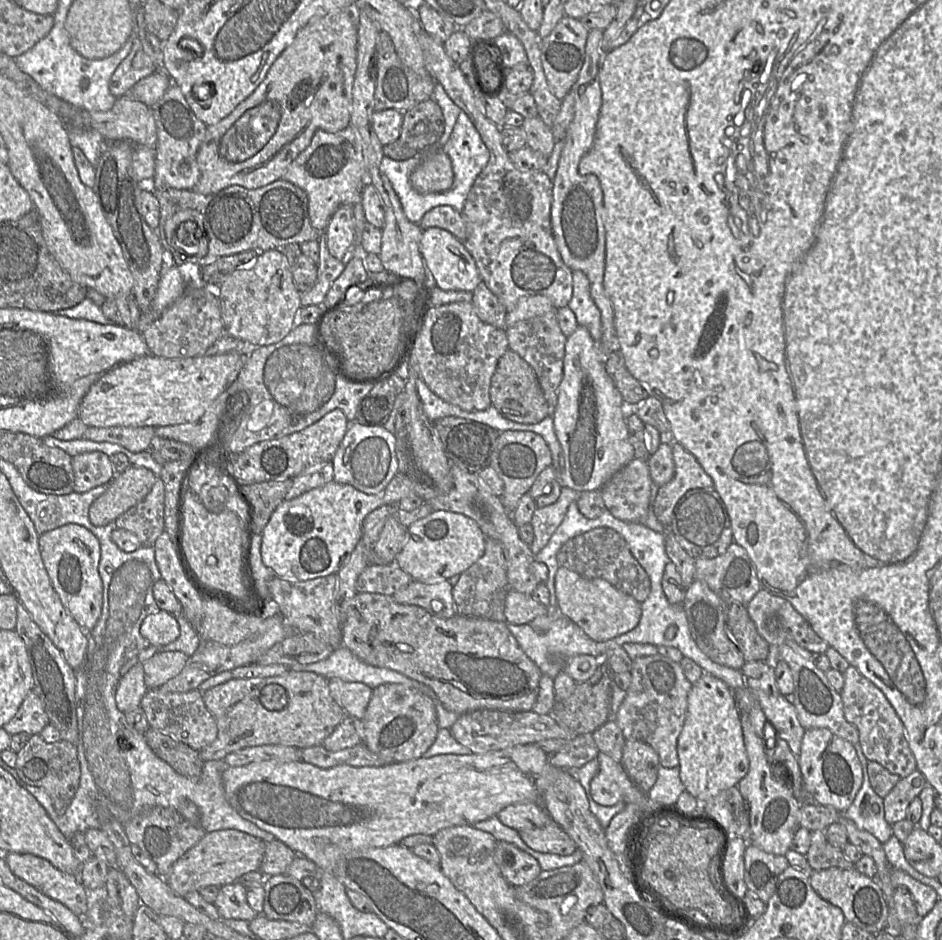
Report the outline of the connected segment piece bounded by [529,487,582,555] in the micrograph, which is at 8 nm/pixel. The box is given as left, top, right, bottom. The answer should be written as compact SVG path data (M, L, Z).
M562 487L561 494L555 503L535 510L530 522L534 530L534 540L529 546L534 555L546 546L565 518L569 505L577 501L581 493Z

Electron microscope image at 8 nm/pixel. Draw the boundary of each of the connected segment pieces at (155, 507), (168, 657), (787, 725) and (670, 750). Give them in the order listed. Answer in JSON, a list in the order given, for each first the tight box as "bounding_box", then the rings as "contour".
[{"bounding_box":[115,478,165,546],"contour":[[[157,478],[148,495],[115,520],[116,529],[134,533],[141,546],[153,546],[165,531],[164,508],[165,487],[163,481]]]},{"bounding_box":[144,651,189,689],"contour":[[[158,651],[145,662],[144,682],[148,689],[159,688],[177,676],[185,667],[189,656],[179,651]]]},{"bounding_box":[751,689,806,756],"contour":[[[756,689],[751,691],[758,699],[767,721],[774,727],[776,738],[784,740],[791,752],[795,756],[799,756],[806,730],[800,725],[793,704],[782,695],[768,695]]]},{"bounding_box":[615,654,691,767],"contour":[[[661,654],[642,656],[632,661],[631,683],[615,714],[615,722],[626,740],[649,744],[657,752],[662,767],[679,766],[677,741],[685,721],[691,686],[680,664]]]}]

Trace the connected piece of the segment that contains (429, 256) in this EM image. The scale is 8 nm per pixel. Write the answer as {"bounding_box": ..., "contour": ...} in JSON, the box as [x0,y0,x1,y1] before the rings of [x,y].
{"bounding_box":[420,227,482,293],"contour":[[[438,227],[423,230],[420,252],[427,267],[425,284],[429,288],[437,285],[445,291],[462,290],[473,293],[477,285],[482,281],[472,255],[466,250],[463,243],[447,230]]]}

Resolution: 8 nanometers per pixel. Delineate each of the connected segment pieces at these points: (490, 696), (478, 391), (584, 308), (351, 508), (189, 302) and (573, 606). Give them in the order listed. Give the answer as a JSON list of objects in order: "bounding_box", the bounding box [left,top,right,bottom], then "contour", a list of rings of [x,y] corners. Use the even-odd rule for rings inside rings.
[{"bounding_box":[341,593,542,715],"contour":[[[356,593],[347,602],[341,638],[342,645],[365,663],[392,669],[428,686],[446,710],[458,715],[478,709],[531,711],[537,699],[542,672],[520,648],[507,624],[461,615],[440,618],[419,606],[397,603],[392,596]]]},{"bounding_box":[409,302,509,411],"contour":[[[454,302],[431,306],[423,328],[416,339],[409,365],[416,366],[419,376],[431,391],[444,401],[466,411],[485,410],[492,405],[490,384],[500,357],[509,349],[505,330],[483,322],[476,314],[472,302]]]},{"bounding_box":[568,270,601,339],"contour":[[[581,270],[572,271],[573,293],[568,307],[574,312],[577,323],[586,327],[592,338],[601,339],[601,314],[590,294],[590,283]]]},{"bounding_box":[261,480,382,581],"contour":[[[334,480],[291,500],[284,499],[261,533],[262,562],[276,576],[288,580],[307,581],[336,574],[361,540],[365,517],[382,505],[382,492],[366,494]]]},{"bounding_box":[143,285,225,358],"contour":[[[220,285],[189,287],[143,333],[152,355],[164,358],[204,356],[225,333],[219,299]]]},{"bounding_box":[555,567,641,641],"contour":[[[559,567],[555,575],[557,606],[561,613],[594,641],[607,641],[634,629],[641,618],[641,603],[601,578],[586,578]]]}]

